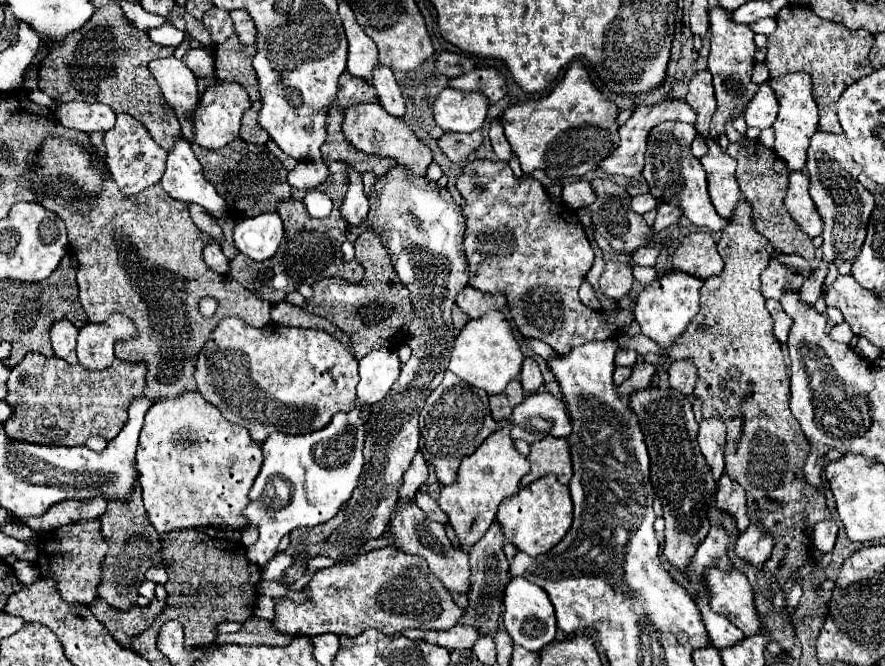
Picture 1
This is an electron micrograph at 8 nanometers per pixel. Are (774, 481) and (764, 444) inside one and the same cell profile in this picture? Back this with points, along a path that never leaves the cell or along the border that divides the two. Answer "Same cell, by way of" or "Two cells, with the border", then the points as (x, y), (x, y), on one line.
Same cell, by way of (779, 462)

